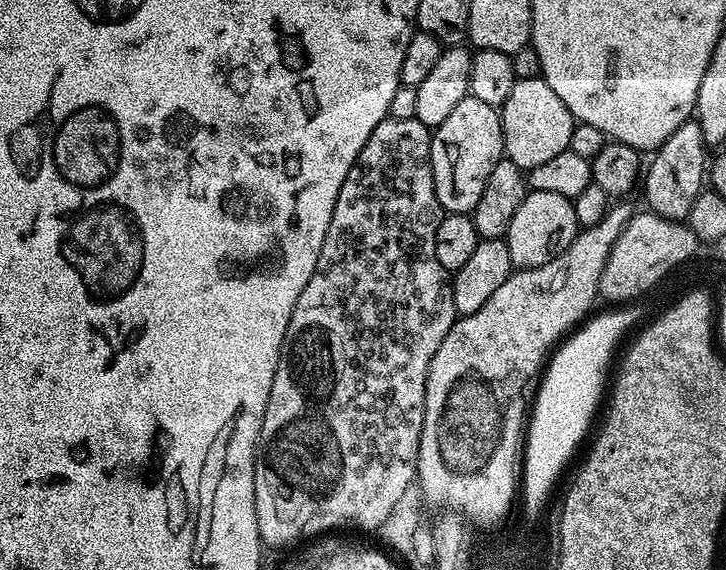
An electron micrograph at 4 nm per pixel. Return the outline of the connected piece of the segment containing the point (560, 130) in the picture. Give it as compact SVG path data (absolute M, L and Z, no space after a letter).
M540 76L517 80L499 114L505 157L514 162L514 166L525 170L542 166L542 162L568 151L570 134L577 126L570 110L566 110L566 102L562 102L562 98L558 98L558 94L554 94Z

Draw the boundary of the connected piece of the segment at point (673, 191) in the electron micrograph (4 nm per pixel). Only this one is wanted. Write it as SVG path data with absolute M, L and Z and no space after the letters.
M691 119L678 126L678 130L674 130L674 134L670 134L670 138L666 138L666 142L662 142L662 146L651 153L652 161L649 164L647 161L646 171L642 176L647 211L656 212L667 220L687 221L695 199L706 184L704 151L706 145L700 125L695 119Z

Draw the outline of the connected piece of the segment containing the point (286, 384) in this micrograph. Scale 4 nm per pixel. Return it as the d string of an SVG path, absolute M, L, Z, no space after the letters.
M389 116L378 125L374 134L370 134L370 142L362 146L362 154L358 154L356 165L350 174L346 174L342 190L338 190L338 202L334 202L334 218L330 218L330 230L326 230L326 242L322 242L318 266L310 282L306 282L306 290L302 290L298 306L294 306L284 345L280 347L280 361L274 374L274 386L270 386L268 409L262 422L254 470L258 530L261 541L267 547L268 544L272 548L284 548L287 544L299 545L340 530L336 528L361 528L364 532L375 533L390 518L391 511L405 499L404 491L414 484L420 427L426 406L426 374L434 354L438 354L438 346L442 346L442 338L450 334L458 319L452 293L452 276L434 254L434 234L440 225L441 215L442 209L432 177L432 132L416 118Z

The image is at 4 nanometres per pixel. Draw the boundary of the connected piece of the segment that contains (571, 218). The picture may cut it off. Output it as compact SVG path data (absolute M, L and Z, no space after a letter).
M529 191L514 218L510 218L507 241L510 258L517 269L537 268L562 254L574 242L578 231L574 206L562 194Z

